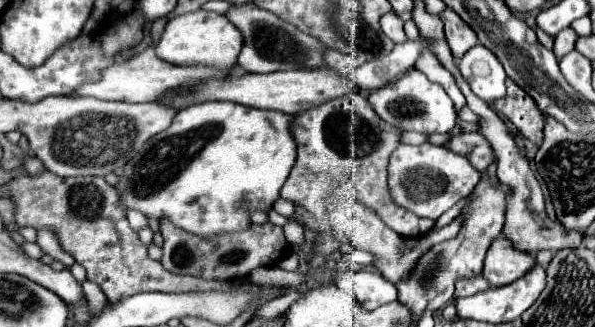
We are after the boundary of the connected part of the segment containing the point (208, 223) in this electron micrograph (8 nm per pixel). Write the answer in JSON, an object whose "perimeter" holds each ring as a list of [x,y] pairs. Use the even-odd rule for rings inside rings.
{"perimeter":[[[202,102],[180,110],[172,126],[150,138],[126,164],[116,186],[122,194],[124,208],[136,208],[146,216],[156,218],[168,216],[178,228],[200,236],[244,230],[250,224],[252,210],[266,212],[272,208],[296,162],[292,120],[292,114],[248,108],[236,102]]]}

